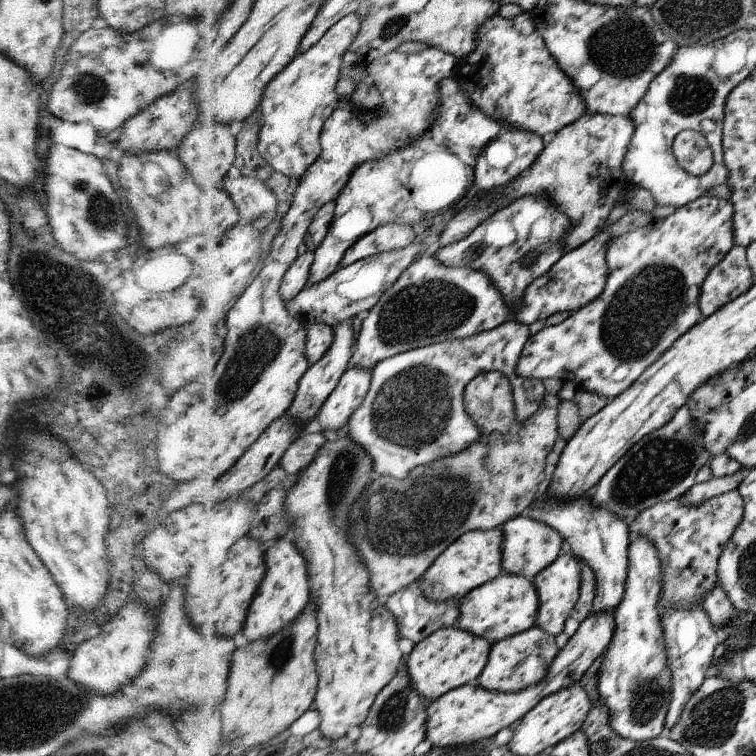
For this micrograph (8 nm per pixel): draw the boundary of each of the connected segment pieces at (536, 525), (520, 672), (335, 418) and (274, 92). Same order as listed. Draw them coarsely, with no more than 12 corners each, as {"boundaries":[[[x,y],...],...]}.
{"boundaries":[[[518,516],[502,525],[503,571],[534,581],[559,559],[558,529]],[[534,626],[496,643],[476,683],[504,694],[548,676],[556,636]],[[349,368],[320,412],[323,431],[348,427],[371,392],[373,371]],[[344,18],[267,88],[259,144],[304,178],[341,106],[340,70],[363,28]]]}

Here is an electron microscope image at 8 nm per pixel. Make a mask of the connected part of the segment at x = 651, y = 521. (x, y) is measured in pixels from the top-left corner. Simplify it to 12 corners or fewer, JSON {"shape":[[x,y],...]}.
{"shape":[[737,490],[629,521],[660,554],[660,608],[696,608],[742,521]]}

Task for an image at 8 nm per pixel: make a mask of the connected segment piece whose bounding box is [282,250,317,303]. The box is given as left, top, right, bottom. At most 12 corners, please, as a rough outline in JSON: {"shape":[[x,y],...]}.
{"shape":[[315,250],[300,255],[288,270],[282,296],[292,302],[310,285]]}

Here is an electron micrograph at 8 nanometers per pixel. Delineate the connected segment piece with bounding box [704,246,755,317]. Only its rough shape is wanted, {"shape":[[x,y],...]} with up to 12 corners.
{"shape":[[733,247],[704,284],[704,317],[750,291],[746,248]]}

